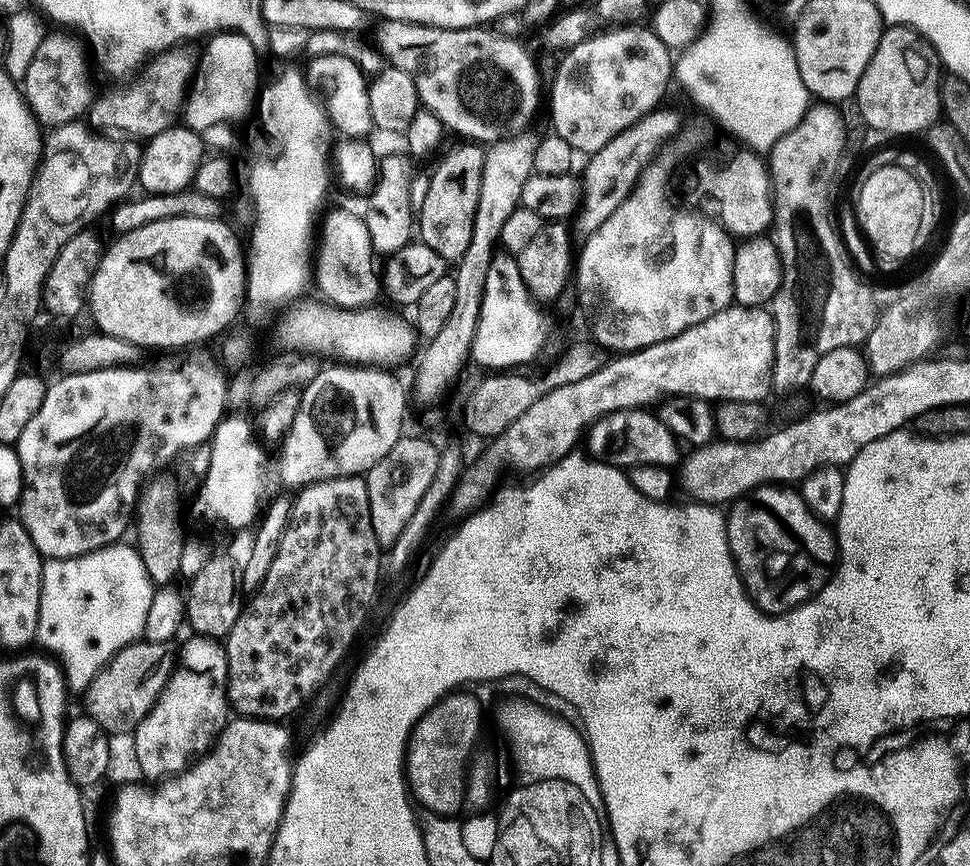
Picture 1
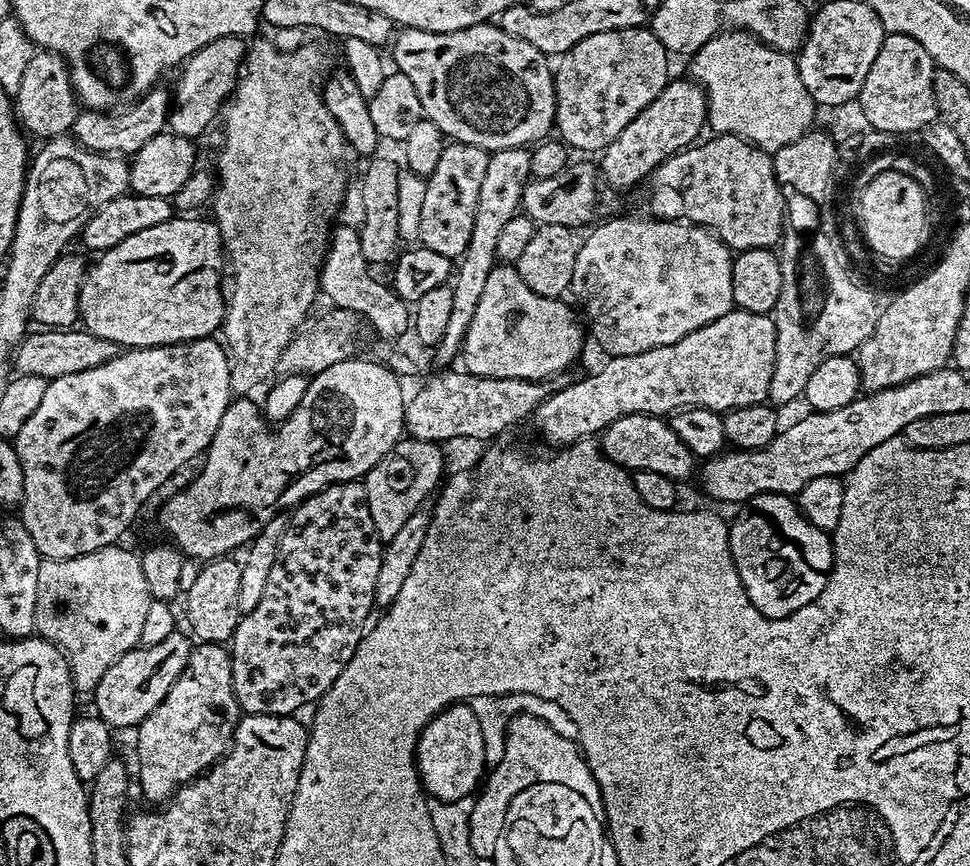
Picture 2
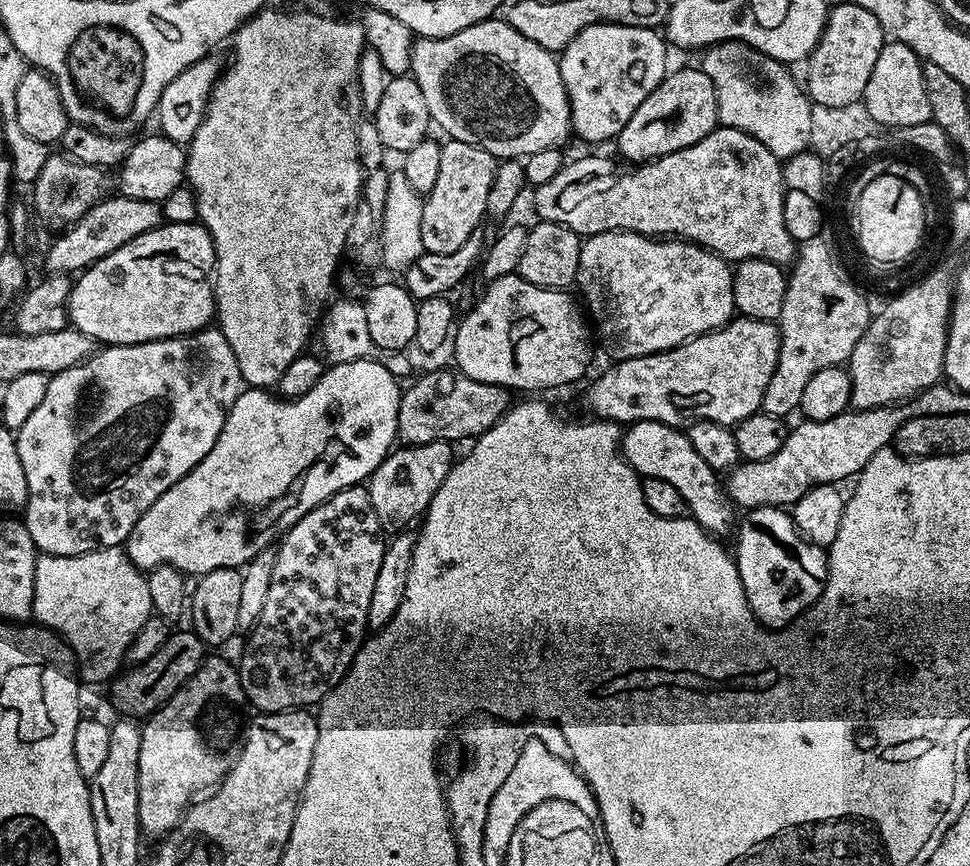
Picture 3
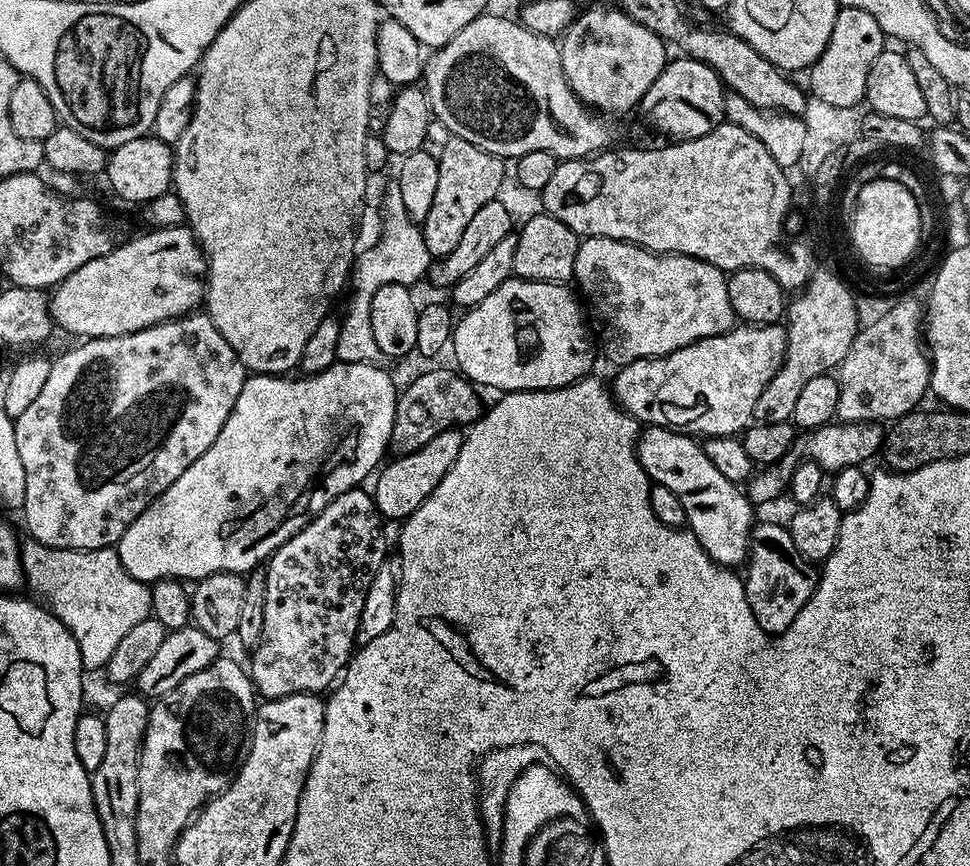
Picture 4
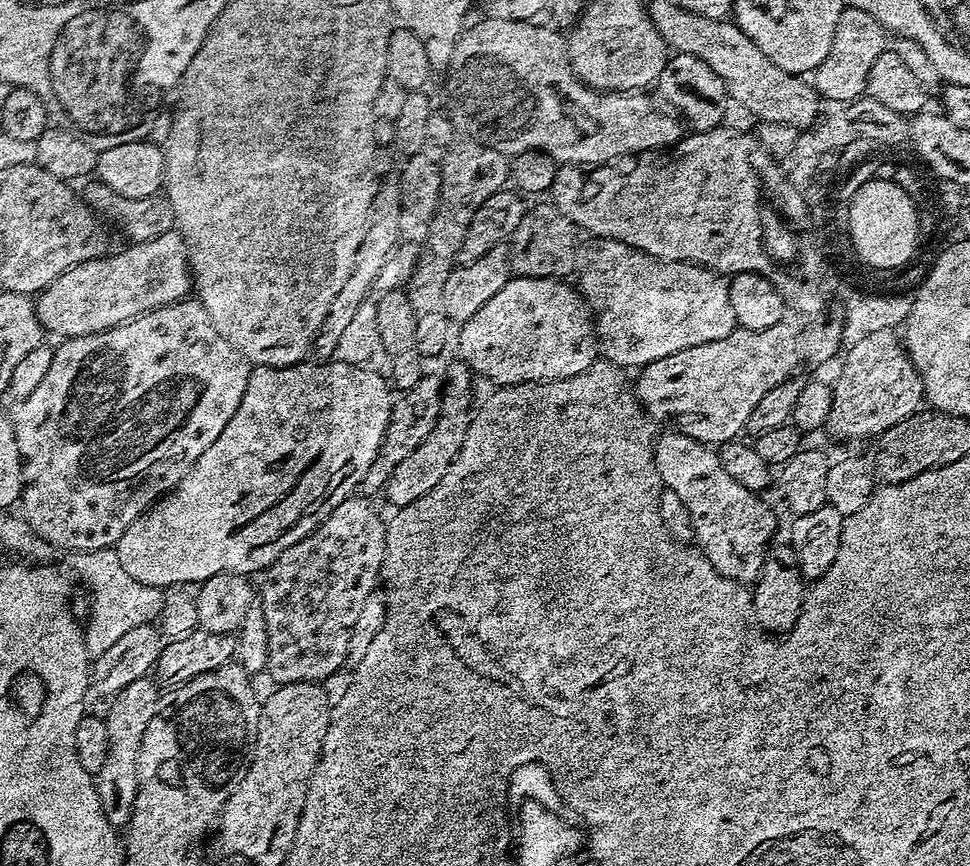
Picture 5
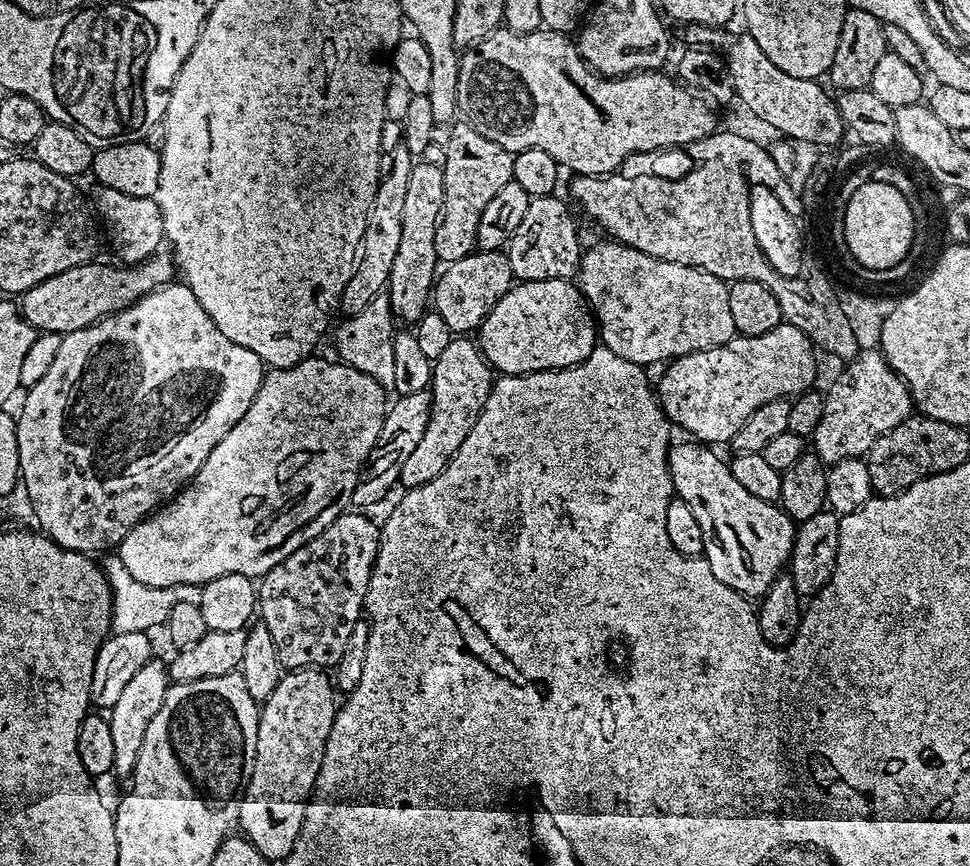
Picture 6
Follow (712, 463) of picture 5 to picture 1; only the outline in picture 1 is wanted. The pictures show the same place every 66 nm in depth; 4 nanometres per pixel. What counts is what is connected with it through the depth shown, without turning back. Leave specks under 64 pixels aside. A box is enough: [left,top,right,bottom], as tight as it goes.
[586,407,681,470]

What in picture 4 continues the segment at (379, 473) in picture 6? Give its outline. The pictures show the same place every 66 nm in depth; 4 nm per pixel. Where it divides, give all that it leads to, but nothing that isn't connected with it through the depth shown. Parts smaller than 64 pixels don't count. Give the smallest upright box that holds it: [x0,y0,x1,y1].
[389,368,482,455]

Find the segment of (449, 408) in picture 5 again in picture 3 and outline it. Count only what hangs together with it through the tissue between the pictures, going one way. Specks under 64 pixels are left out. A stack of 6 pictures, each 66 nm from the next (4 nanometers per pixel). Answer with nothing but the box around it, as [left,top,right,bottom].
[366,440,453,526]

